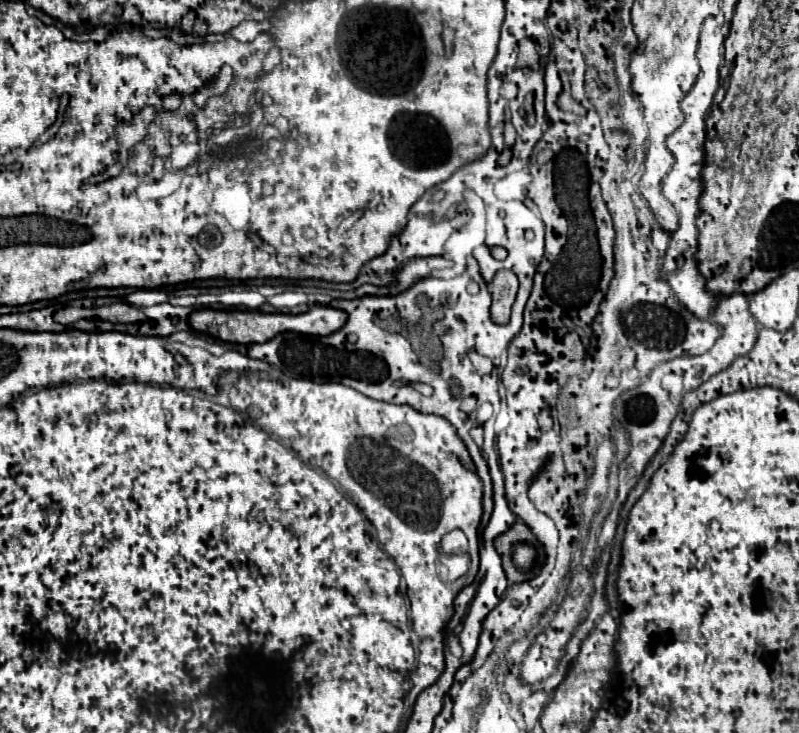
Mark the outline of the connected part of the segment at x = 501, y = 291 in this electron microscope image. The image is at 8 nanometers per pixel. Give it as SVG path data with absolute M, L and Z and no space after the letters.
M500 269L494 275L494 281L490 283L490 295L492 295L492 307L490 317L498 325L506 325L510 319L510 309L518 293L518 279L512 271Z

